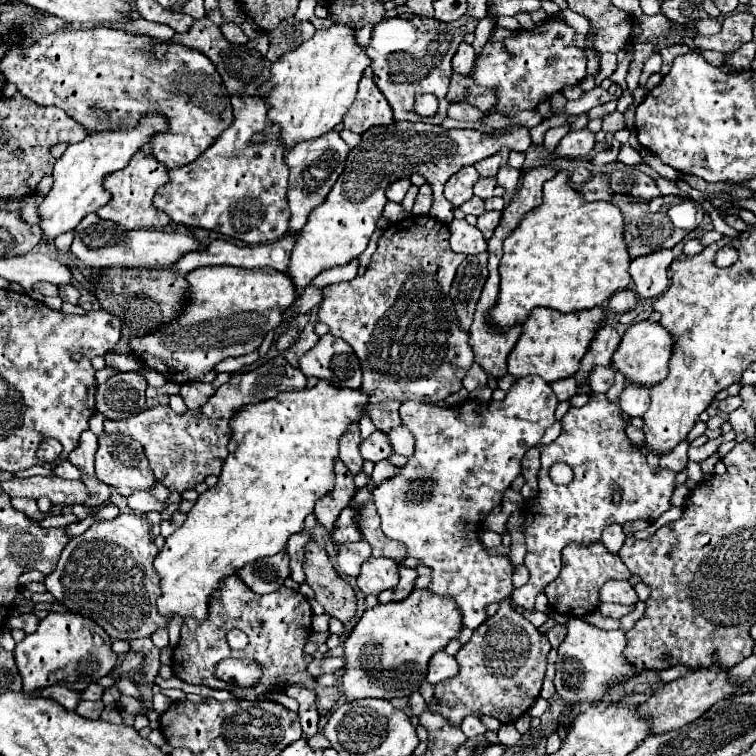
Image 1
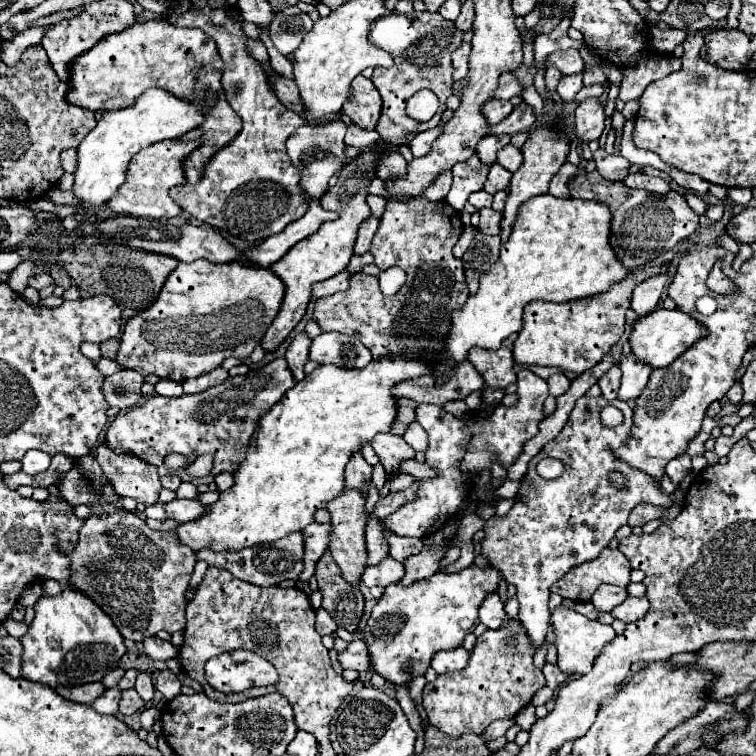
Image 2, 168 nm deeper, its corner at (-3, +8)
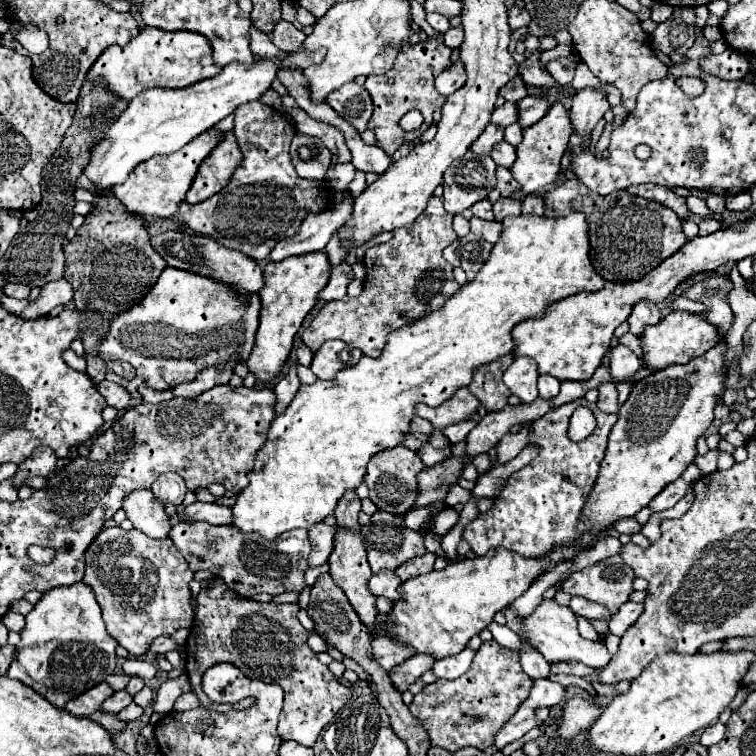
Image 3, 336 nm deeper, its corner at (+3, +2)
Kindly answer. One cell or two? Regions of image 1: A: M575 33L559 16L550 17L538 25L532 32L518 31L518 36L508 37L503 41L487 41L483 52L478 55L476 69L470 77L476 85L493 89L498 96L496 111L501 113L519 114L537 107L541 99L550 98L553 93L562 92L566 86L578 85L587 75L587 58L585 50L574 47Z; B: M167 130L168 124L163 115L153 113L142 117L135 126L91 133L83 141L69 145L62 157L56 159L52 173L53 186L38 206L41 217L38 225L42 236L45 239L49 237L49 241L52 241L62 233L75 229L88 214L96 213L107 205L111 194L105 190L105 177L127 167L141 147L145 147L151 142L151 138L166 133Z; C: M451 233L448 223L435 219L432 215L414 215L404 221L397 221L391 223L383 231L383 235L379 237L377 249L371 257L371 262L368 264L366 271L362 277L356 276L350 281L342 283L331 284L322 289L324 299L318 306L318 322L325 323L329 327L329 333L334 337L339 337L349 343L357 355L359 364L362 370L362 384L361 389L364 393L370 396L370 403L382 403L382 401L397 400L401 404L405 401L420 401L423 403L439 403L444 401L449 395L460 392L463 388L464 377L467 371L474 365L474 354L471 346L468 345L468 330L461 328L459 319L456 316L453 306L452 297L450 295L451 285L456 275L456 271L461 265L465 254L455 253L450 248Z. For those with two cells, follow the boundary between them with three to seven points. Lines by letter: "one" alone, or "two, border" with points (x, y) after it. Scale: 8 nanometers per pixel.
A: one
B: one
C: one

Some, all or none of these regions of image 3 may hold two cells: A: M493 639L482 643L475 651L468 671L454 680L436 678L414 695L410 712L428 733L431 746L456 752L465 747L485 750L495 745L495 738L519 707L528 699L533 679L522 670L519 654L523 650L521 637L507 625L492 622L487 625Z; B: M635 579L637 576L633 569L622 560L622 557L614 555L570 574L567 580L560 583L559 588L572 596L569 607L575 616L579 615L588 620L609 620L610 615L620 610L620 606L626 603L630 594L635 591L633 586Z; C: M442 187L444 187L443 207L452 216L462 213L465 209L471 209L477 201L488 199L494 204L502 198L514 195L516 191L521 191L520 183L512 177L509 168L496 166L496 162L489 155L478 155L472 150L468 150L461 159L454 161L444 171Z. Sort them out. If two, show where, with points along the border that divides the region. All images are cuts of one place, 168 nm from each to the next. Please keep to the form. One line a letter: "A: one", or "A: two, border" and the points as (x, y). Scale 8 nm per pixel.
A: two, border (493, 637), (502, 647), (514, 650), (518, 654)
B: two, border (572, 596), (581, 595), (597, 602), (610, 614)
C: two, border (497, 166), (495, 170), (495, 186), (487, 194), (487, 198)

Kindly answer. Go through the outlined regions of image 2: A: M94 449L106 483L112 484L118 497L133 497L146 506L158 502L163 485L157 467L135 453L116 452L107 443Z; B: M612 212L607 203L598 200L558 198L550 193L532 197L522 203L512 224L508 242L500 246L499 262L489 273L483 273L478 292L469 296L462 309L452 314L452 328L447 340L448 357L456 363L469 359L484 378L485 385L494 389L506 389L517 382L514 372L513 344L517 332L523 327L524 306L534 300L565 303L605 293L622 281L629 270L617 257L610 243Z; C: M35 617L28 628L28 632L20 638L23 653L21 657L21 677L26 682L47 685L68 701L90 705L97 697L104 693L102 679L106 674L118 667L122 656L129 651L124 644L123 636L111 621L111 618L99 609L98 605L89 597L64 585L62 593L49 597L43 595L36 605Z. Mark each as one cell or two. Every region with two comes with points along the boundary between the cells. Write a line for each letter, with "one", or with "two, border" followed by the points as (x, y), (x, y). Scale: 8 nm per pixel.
A: one
B: two, border (515, 333), (510, 334), (498, 348), (482, 348), (474, 345), (469, 349), (467, 357)
C: two, border (100, 682), (92, 681), (75, 685), (60, 683), (54, 688)

